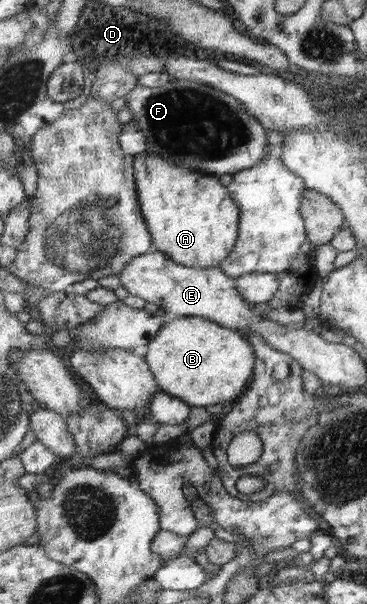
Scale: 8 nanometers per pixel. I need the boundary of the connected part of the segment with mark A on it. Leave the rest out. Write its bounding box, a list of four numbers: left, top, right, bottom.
[134,155,241,268]

